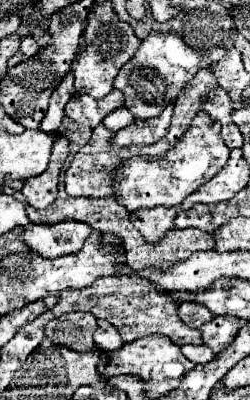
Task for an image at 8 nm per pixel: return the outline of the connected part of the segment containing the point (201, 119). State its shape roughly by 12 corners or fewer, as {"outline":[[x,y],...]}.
{"outline":[[208,113],[162,157],[130,157],[114,195],[132,213],[172,207],[228,161]]}

